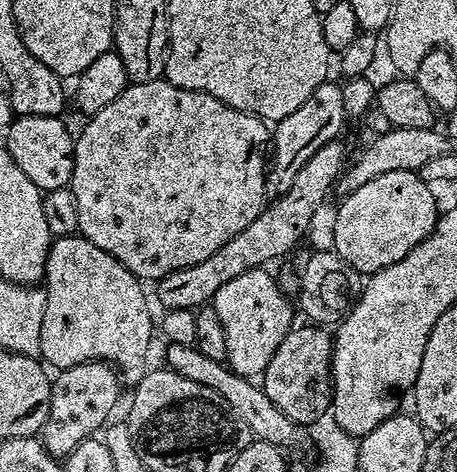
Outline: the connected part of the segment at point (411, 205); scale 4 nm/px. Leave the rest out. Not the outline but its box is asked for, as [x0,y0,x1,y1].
[331,171,441,277]

